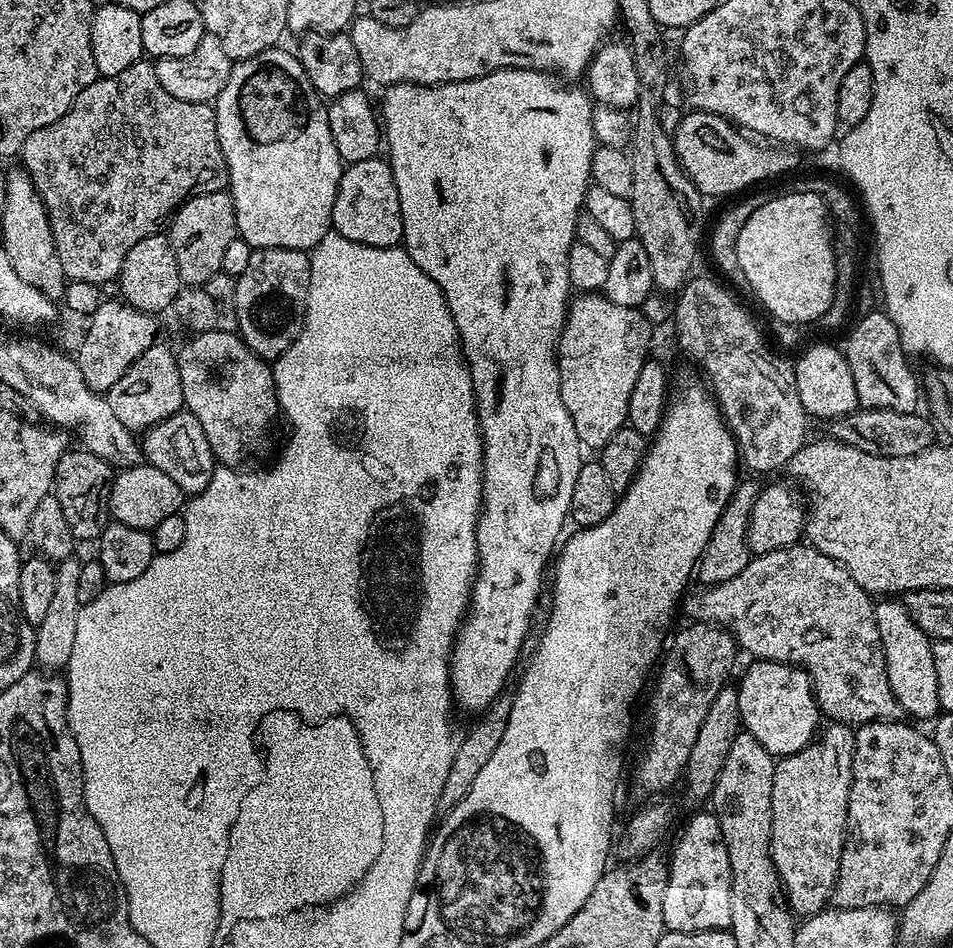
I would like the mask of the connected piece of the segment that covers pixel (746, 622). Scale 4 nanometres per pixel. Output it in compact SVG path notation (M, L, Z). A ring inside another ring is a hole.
M793 546L767 552L761 556L752 556L748 561L746 570L742 570L742 574L734 574L734 578L730 578L730 582L713 584L707 590L704 590L701 596L693 598L691 619L696 622L711 622L721 628L727 628L732 637L735 638L737 645L743 651L745 648L756 660L777 660L779 664L791 664L803 668L808 673L808 677L812 679L812 692L816 695L816 703L820 705L821 713L829 721L859 726L869 724L871 720L900 720L902 713L894 694L890 690L890 682L886 674L886 662L884 661L884 651L876 625L876 609L873 597L865 592L862 586L858 586L858 582L854 582L854 578L845 570L843 564L839 564L834 558L822 554L817 548L800 547Z

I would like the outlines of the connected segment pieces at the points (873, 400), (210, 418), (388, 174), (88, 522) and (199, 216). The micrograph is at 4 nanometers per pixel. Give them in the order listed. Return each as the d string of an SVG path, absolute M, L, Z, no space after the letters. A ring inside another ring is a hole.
M868 312L848 332L848 341L842 344L850 374L854 374L854 390L858 390L860 408L915 412L922 404L922 384L916 381L908 365L909 353L905 352L898 338L898 326L888 317L887 312Z
M197 332L193 340L185 342L176 352L178 374L182 378L182 394L184 408L191 412L198 422L202 422L202 430L206 434L206 442L210 442L213 457L224 466L240 466L247 456L256 452L256 447L264 440L272 419L278 416L276 398L276 380L272 377L269 361L263 360L242 337L233 332Z
M373 158L347 165L340 179L338 194L334 198L332 211L332 228L338 234L350 238L350 242L358 242L375 248L394 248L403 241L402 210L398 202L398 186L394 186L394 174L387 159Z
M69 450L62 454L56 471L54 494L62 511L66 513L66 522L70 522L70 530L77 541L99 541L102 530L110 523L108 503L114 479L114 469L102 458L87 450Z
M227 191L211 192L201 196L191 196L185 204L176 209L170 220L166 235L172 249L174 259L178 261L180 283L184 286L197 284L203 286L221 273L222 258L230 242L238 238L234 202Z

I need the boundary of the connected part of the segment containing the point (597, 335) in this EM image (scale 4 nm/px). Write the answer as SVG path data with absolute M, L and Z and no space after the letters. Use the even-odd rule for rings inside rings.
M580 294L569 303L568 315L564 318L564 328L561 330L560 340L556 344L556 361L558 362L560 389L562 390L562 406L566 406L567 412L570 413L570 422L574 422L574 430L585 449L593 448L593 450L599 450L604 448L606 442L610 442L610 438L614 438L614 434L618 434L618 430L627 425L630 393L634 390L634 382L638 378L638 370L642 370L642 366L650 358L648 347L652 344L652 331L654 331L654 325L644 316L639 307L631 308L630 306L615 305L603 294Z

